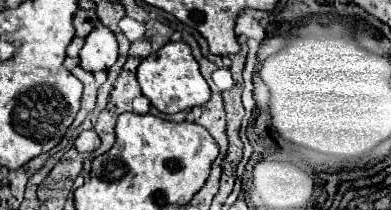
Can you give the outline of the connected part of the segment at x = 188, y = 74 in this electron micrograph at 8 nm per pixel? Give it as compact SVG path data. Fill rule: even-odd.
M168 42L158 52L144 58L136 70L136 78L142 88L142 94L150 100L154 108L158 108L164 114L174 114L186 108L202 106L210 98L210 88L202 78L198 62L194 60L186 42Z

